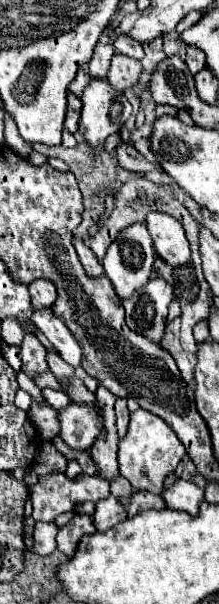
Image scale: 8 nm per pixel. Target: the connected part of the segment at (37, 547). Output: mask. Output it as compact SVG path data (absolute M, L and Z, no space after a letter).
M36 522L32 552L40 556L52 554L56 550L56 534L58 534L58 528L54 522Z

